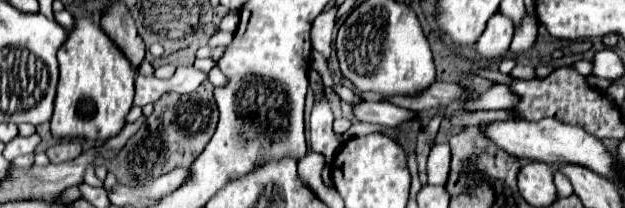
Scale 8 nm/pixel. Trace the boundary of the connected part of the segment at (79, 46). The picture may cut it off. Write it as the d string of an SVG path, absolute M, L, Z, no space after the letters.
M77 18L75 26L67 32L67 40L57 52L59 60L59 84L55 96L55 112L51 118L51 134L61 140L69 138L87 138L87 140L109 140L123 126L125 116L133 104L133 80L135 68L125 58L125 54L117 48L117 44L89 18Z

